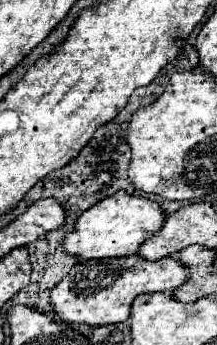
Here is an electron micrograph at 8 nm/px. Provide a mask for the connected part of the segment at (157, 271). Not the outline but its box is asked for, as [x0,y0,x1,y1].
[51,255,187,325]

